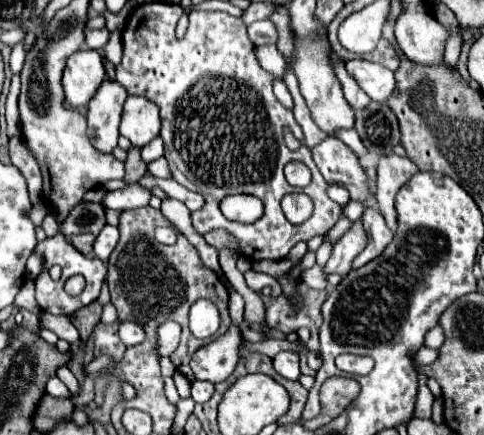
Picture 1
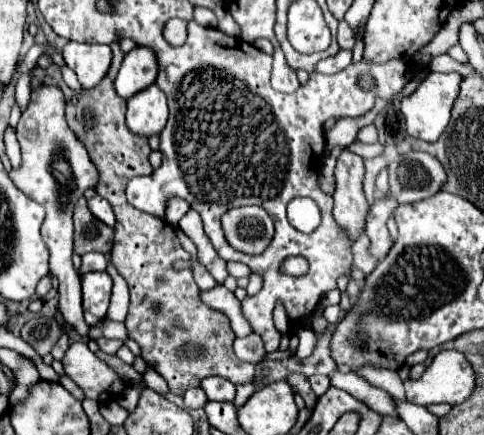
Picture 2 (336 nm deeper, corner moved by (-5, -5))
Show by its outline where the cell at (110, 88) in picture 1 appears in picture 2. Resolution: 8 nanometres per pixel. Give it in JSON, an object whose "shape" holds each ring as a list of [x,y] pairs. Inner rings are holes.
{"shape":[[[137,45],[123,59],[119,75],[115,79],[115,89],[123,99],[129,99],[137,91],[155,83],[157,73],[159,73],[159,65],[155,53],[147,47]]]}

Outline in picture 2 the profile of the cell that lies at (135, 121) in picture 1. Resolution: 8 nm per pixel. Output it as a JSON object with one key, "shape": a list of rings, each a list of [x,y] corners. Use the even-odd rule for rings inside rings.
{"shape":[[[157,85],[135,93],[127,101],[127,127],[143,137],[159,135],[167,123],[167,97]]]}

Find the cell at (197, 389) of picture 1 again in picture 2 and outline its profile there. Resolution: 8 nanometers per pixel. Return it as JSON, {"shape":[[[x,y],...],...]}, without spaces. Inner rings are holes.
{"shape":[[[201,387],[187,389],[183,399],[185,399],[185,409],[199,409],[199,407],[203,407],[207,403],[207,395],[205,395],[205,391]]]}

